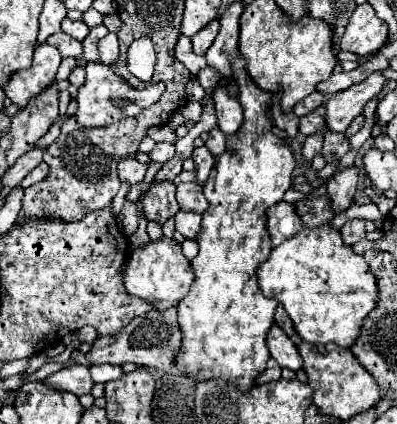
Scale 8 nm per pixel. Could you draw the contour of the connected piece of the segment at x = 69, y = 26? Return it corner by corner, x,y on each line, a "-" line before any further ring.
64,18
62,20
62,30
66,34
70,34
72,38
76,40
84,40
88,36
88,26
82,22
82,20
70,20
70,18

